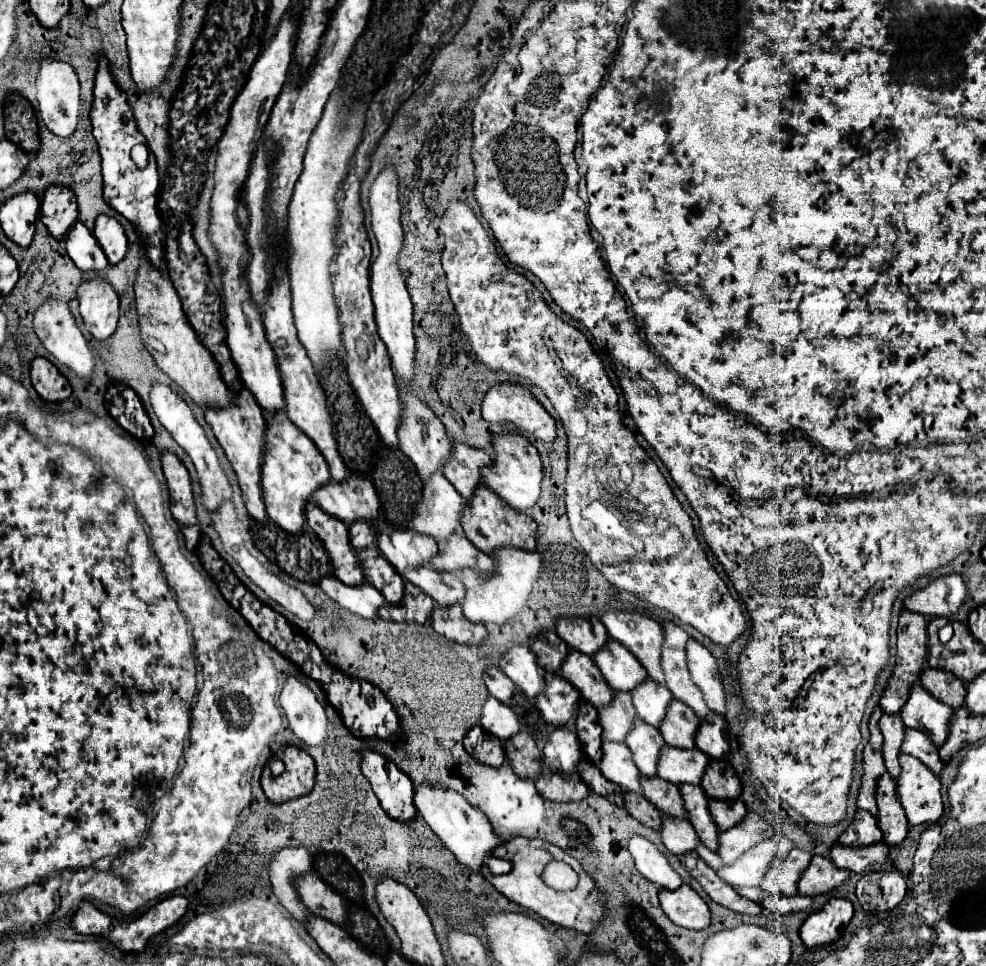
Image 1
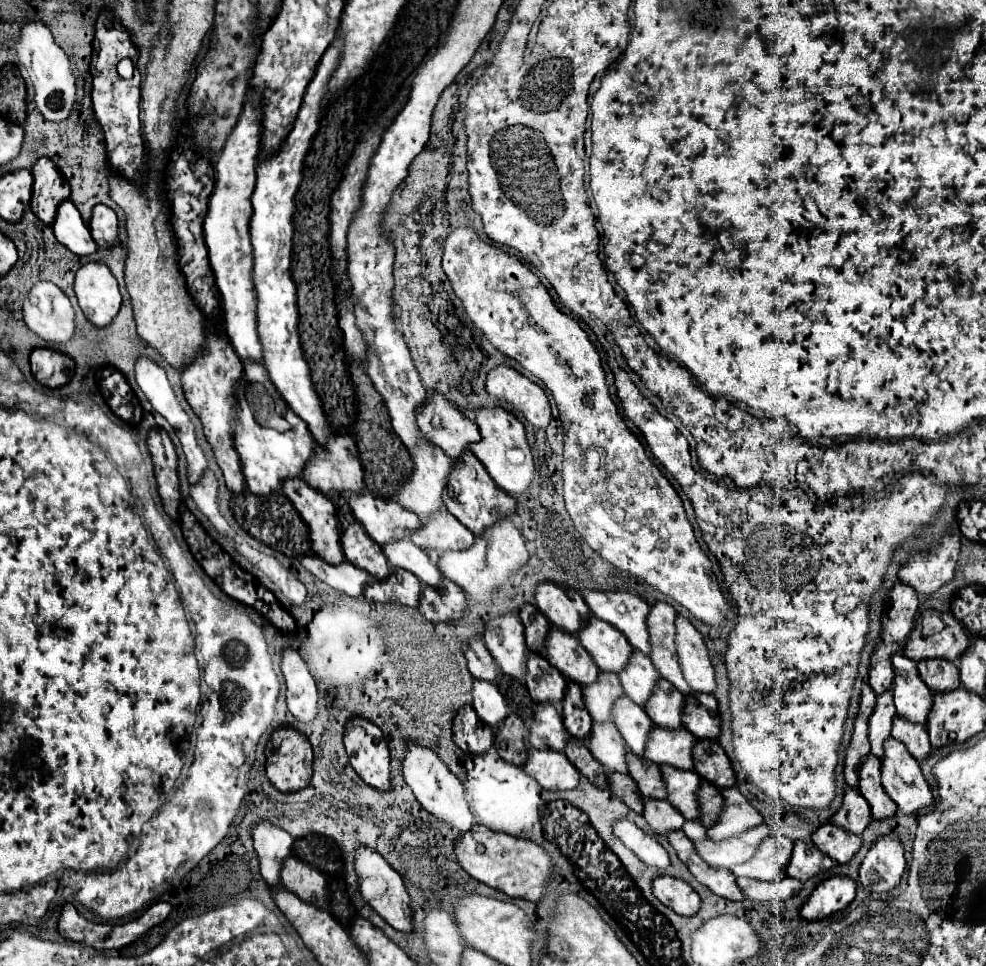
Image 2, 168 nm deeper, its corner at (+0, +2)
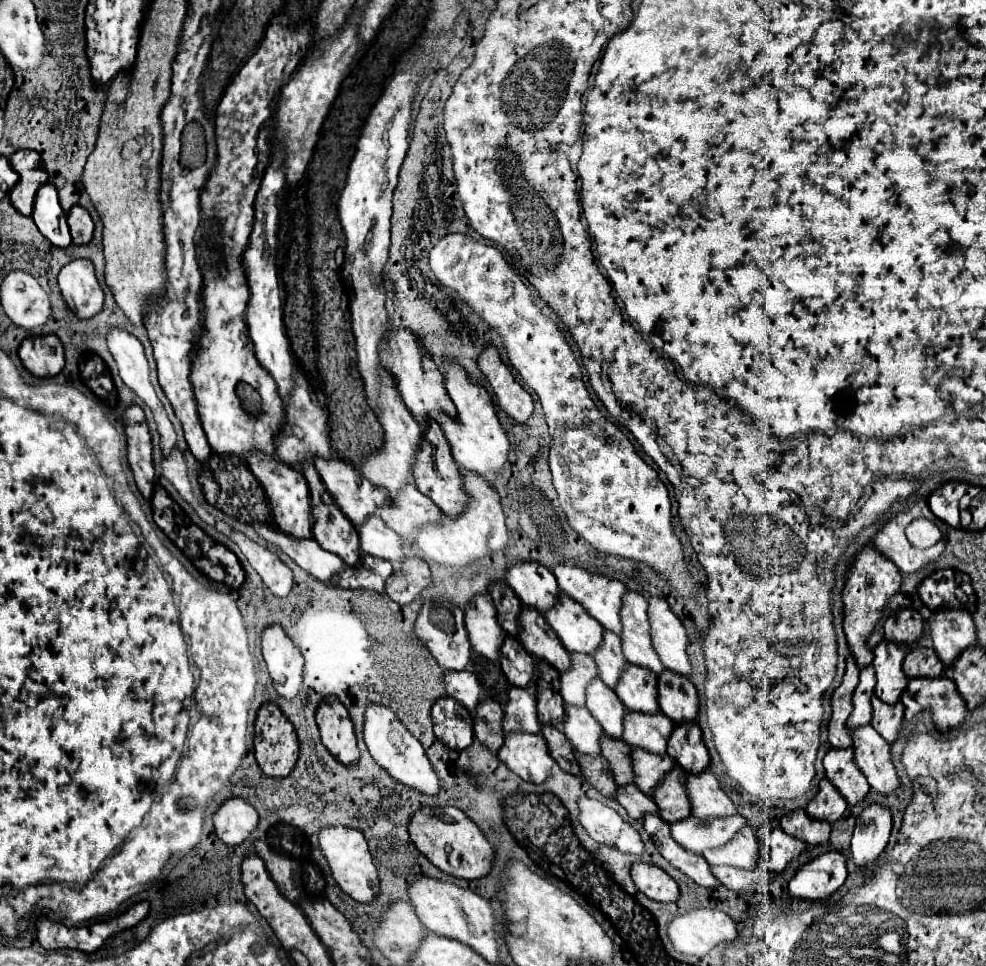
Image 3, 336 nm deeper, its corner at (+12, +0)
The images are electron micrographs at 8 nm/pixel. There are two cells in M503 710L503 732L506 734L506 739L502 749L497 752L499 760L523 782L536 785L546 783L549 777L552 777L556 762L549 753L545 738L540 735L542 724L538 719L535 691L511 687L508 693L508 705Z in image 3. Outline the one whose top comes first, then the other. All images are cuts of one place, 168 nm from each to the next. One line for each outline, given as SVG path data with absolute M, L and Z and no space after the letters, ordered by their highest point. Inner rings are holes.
M511 687L508 705L503 710L503 732L506 736L510 736L513 732L526 732L532 735L542 732L535 691Z
M510 733L497 756L520 780L536 785L546 783L556 765L540 734Z

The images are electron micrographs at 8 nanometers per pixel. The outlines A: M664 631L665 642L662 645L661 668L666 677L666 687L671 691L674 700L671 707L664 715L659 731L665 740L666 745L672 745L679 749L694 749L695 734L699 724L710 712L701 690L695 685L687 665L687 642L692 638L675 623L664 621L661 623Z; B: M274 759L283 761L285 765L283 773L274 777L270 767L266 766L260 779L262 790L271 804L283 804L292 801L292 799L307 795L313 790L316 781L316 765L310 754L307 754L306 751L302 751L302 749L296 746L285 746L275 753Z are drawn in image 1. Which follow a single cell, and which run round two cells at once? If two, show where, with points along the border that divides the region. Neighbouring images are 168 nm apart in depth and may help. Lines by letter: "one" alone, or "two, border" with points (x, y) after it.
A: two, border (674, 699), (677, 698), (686, 704), (700, 720)
B: one

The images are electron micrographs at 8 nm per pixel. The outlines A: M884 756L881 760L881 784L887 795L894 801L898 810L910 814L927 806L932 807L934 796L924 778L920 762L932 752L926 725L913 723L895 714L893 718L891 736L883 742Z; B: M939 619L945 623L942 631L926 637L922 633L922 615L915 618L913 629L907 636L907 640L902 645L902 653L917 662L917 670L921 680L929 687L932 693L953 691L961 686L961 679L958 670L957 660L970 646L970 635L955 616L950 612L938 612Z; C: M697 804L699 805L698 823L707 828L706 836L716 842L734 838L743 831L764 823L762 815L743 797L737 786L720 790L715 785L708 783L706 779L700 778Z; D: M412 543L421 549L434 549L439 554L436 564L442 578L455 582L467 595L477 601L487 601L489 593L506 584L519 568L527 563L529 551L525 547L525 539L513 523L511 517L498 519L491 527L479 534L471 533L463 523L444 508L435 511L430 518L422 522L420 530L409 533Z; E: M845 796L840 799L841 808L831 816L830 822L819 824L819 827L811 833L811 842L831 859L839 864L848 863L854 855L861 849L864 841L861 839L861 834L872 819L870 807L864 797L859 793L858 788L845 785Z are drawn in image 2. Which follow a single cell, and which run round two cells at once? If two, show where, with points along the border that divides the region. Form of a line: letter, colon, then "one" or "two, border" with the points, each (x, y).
A: two, border (891, 736), (896, 738), (919, 762)
B: two, border (917, 662), (933, 657), (947, 658), (956, 662)
C: two, border (720, 790), (723, 801), (722, 806), (716, 820), (708, 829)
D: two, border (476, 536), (473, 542), (464, 549), (445, 549), (438, 552)
E: two, border (829, 822), (845, 830), (860, 836)

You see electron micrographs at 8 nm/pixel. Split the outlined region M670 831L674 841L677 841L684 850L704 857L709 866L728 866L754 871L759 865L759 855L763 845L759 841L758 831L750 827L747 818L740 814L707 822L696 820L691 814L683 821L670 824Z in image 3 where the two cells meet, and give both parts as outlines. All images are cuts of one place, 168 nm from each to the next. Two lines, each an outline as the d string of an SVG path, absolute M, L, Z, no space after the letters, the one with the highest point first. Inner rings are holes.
M691 814L683 821L670 824L670 831L684 850L702 856L710 850L723 848L744 825L748 825L747 818L740 814L707 822L696 820Z
M744 825L737 836L731 839L723 848L705 852L702 857L707 860L709 866L728 866L731 868L754 871L759 865L761 855L761 841L758 831Z

